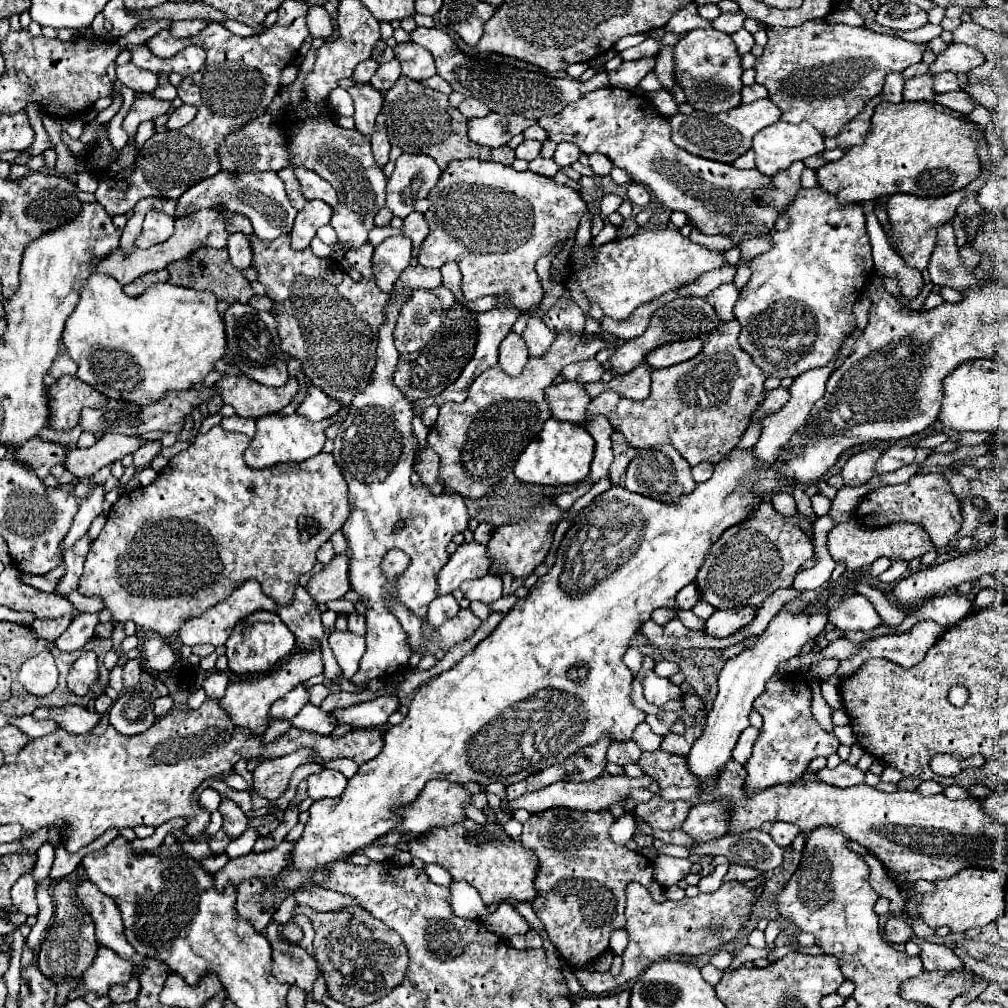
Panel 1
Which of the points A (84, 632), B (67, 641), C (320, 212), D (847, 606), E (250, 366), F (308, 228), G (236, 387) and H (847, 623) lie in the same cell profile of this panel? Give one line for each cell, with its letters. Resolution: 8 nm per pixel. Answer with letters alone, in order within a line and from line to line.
A B
C F
D H
E
G

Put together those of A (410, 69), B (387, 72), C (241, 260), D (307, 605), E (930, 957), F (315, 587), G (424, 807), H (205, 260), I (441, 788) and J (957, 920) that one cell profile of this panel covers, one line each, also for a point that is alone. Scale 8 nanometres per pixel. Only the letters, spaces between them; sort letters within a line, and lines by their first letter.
A
B
C
D
E
F
G I
H
J

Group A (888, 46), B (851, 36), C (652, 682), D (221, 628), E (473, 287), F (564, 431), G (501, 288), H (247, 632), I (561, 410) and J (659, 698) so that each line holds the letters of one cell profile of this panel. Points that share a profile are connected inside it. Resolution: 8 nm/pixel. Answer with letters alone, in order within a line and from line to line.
A B
C J
D
E G
F
H
I

